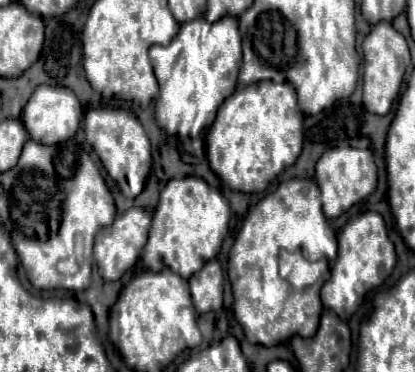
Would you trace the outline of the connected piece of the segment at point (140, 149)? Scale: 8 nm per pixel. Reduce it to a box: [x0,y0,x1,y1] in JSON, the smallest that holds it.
[83,106,151,198]

